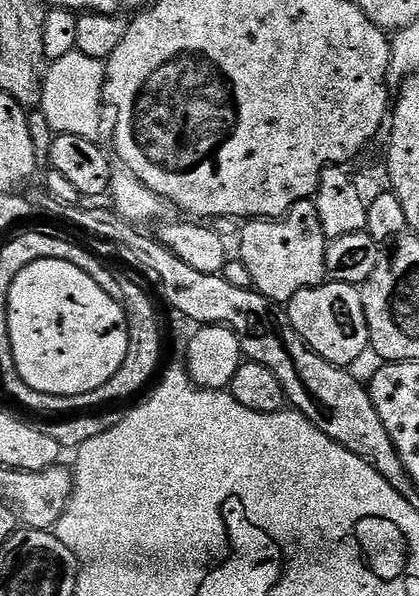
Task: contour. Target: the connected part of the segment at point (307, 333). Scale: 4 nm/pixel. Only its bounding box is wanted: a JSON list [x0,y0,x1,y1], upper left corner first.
[286,280,369,367]

